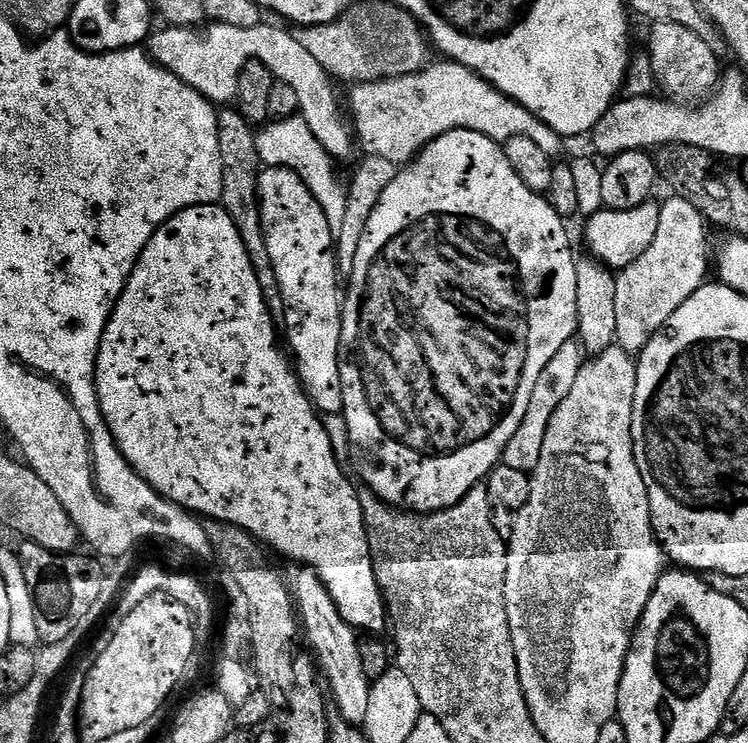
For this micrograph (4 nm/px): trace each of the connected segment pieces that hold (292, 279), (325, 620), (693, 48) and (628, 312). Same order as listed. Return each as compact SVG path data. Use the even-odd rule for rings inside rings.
M265 167L260 174L260 217L264 227L264 237L266 238L266 250L270 250L270 262L274 262L274 274L278 274L278 286L282 290L284 299L284 324L288 328L288 344L292 347L291 355L294 357L294 368L300 377L300 382L307 392L309 400L312 401L313 408L321 414L327 414L339 417L344 411L344 391L342 390L342 374L340 373L340 335L342 334L342 284L336 281L336 252L332 249L332 239L334 233L330 222L326 222L326 214L322 214L322 206L306 190L306 182L298 174L294 174L289 168L269 168Z
M313 569L302 571L294 580L294 600L297 605L298 616L301 621L302 630L305 641L311 648L313 655L317 658L321 669L324 670L328 676L328 690L336 702L339 710L339 717L345 720L350 725L360 726L366 718L368 712L368 703L370 701L370 687L371 681L365 676L365 671L362 667L361 650L357 631L350 627L348 623L341 616L341 612L334 606L333 599L330 598L329 592L326 590L323 582L317 578Z
M658 22L649 29L646 53L653 63L659 91L665 97L689 106L696 106L707 100L722 79L721 57L718 53L706 46L706 42L702 42L702 38L694 34L694 30L678 26L678 22Z
M669 195L668 201L663 201L660 207L661 218L658 223L658 234L654 242L647 247L646 252L616 276L616 294L614 308L618 310L618 326L616 327L616 344L628 352L639 354L647 346L655 332L660 331L664 324L709 279L708 276L708 231L709 225L704 214L694 205L686 202L678 195Z

